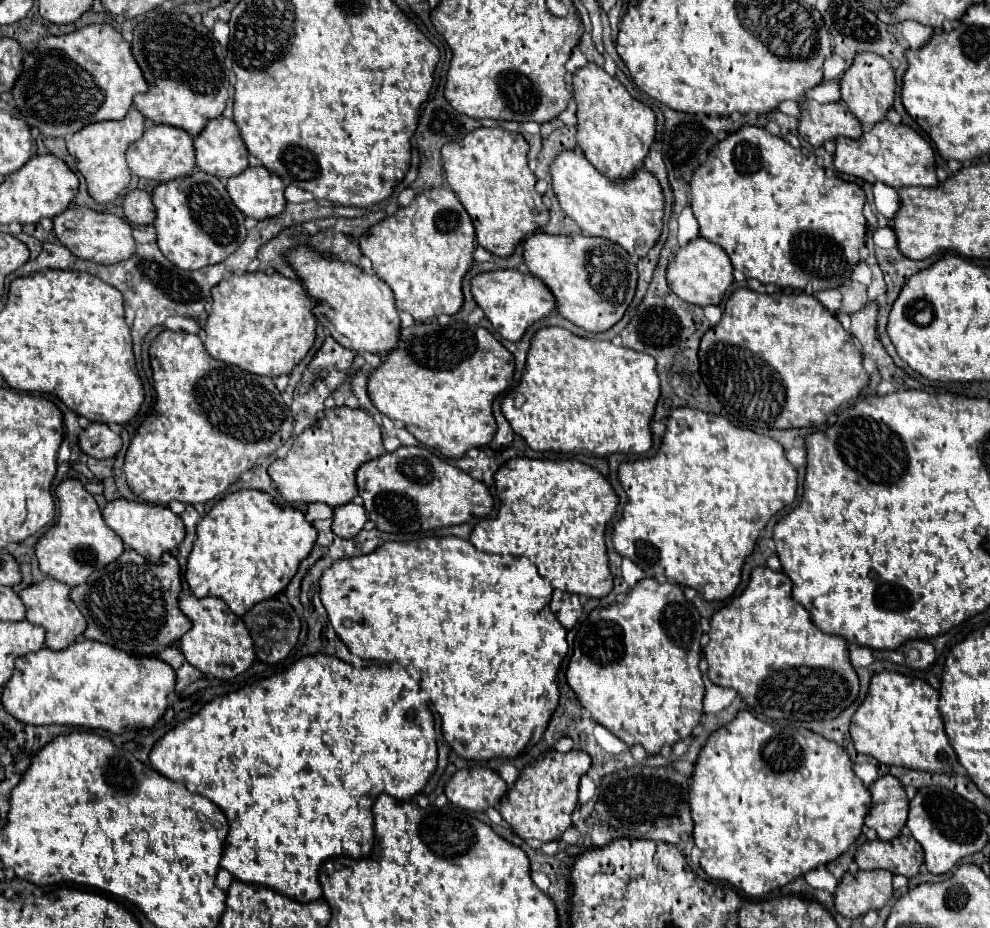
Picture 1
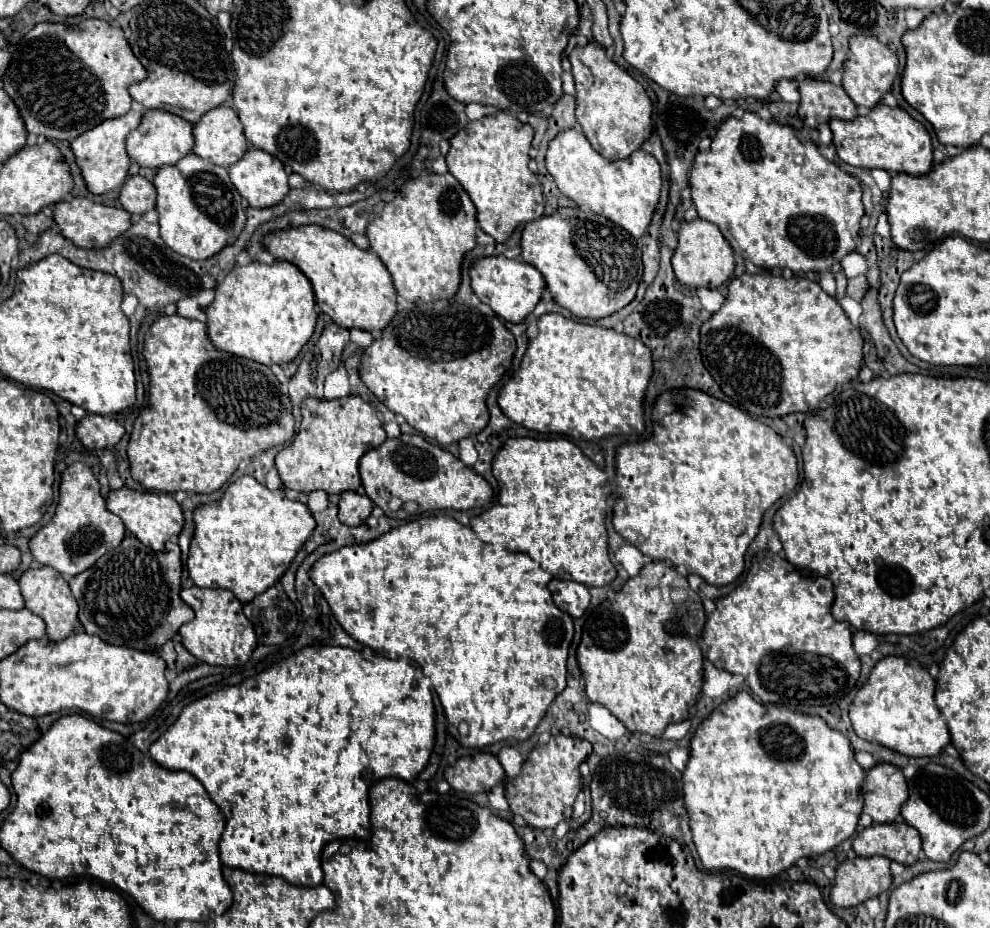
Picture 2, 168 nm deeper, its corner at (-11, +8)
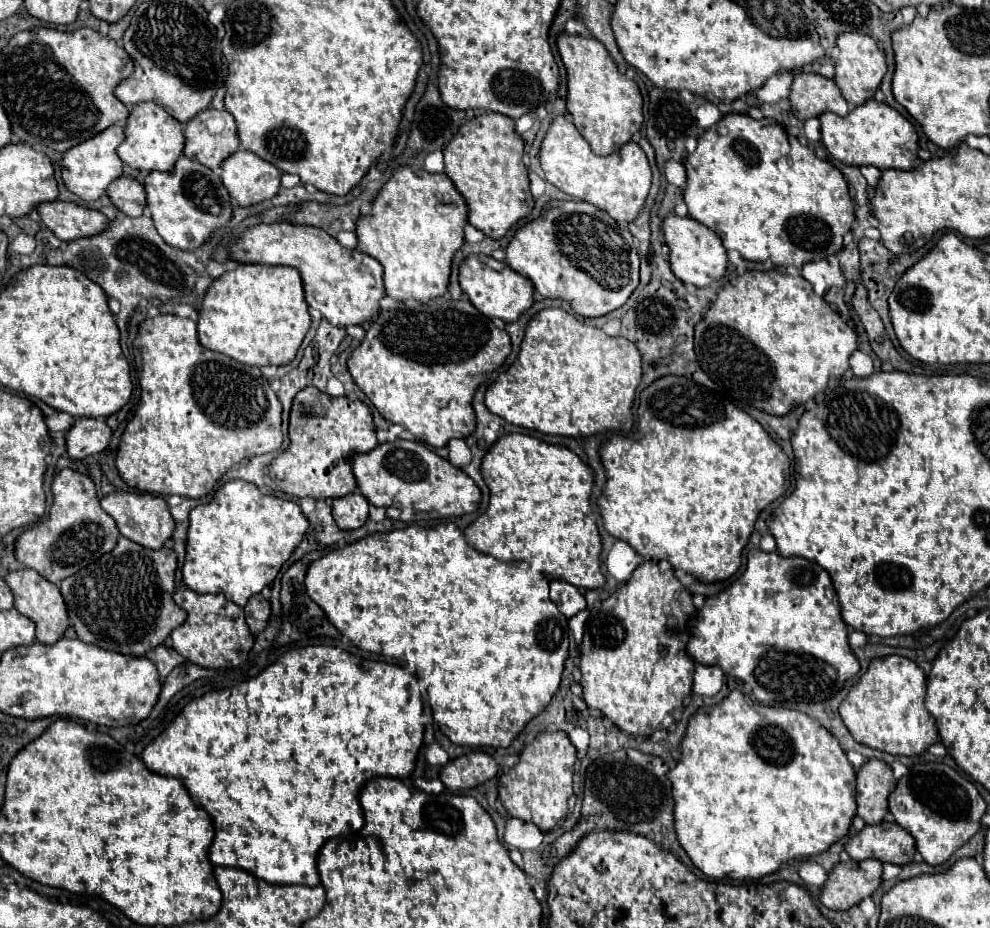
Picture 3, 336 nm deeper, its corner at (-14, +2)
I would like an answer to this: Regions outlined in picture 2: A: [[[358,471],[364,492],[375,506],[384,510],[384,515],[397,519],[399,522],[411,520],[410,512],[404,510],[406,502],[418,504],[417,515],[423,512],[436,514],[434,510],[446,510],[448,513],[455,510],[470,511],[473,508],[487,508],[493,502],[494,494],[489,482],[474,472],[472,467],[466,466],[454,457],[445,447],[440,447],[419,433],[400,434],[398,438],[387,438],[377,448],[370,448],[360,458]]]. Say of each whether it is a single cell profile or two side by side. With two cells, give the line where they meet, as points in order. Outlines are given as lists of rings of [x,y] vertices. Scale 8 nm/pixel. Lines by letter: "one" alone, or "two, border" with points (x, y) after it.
A: one

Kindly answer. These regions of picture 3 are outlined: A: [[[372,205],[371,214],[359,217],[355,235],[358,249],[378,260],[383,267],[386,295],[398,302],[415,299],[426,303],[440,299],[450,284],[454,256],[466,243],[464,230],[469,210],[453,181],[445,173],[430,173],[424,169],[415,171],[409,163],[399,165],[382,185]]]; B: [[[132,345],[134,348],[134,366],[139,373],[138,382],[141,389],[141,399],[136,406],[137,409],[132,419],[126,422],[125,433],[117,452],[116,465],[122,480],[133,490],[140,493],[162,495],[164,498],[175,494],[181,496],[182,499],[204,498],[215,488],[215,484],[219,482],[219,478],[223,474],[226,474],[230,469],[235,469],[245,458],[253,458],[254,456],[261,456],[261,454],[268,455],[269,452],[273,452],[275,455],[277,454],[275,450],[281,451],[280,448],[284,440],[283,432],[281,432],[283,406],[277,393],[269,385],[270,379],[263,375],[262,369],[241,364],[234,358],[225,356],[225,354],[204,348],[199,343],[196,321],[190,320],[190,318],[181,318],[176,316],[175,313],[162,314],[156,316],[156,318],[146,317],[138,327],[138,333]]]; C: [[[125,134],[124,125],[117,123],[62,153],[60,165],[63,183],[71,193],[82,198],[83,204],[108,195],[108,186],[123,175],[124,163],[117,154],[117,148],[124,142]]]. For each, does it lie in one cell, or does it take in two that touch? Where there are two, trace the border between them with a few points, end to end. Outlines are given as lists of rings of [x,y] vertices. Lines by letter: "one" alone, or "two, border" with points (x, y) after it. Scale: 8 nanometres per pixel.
A: one
B: one
C: one

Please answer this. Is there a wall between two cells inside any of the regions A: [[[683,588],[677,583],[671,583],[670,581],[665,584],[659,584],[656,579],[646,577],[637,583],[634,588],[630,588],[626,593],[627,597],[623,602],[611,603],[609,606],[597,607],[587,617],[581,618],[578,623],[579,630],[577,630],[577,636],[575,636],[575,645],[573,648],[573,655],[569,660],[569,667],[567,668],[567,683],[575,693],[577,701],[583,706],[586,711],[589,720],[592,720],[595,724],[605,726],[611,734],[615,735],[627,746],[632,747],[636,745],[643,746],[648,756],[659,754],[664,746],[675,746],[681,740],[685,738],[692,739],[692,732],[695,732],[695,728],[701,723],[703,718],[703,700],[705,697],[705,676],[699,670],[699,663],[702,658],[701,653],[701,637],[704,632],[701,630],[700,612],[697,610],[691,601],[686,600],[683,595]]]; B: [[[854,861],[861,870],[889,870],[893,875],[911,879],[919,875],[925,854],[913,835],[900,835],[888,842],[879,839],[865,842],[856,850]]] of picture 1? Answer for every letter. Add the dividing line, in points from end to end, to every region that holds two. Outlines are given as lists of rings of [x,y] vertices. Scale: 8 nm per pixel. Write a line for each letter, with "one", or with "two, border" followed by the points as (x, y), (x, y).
A: one
B: one

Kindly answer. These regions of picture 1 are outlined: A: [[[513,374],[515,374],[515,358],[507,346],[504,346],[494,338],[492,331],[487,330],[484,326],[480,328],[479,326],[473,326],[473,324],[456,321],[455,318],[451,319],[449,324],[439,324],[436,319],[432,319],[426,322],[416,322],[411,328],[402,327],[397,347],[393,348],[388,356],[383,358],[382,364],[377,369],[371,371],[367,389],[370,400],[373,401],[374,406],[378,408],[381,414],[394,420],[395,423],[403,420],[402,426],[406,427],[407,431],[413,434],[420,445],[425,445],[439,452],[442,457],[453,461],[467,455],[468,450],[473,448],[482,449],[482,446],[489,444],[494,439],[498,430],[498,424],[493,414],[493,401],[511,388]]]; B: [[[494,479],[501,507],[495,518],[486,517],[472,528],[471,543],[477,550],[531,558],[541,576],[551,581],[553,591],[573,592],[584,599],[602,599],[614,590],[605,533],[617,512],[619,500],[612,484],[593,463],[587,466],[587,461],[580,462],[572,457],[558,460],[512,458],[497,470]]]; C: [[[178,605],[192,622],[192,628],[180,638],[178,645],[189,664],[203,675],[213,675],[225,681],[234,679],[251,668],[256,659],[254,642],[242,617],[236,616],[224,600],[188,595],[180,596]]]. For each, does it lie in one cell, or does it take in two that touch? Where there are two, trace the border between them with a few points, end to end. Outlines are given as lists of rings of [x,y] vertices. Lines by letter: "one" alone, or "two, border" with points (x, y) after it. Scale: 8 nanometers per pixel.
A: one
B: one
C: one

